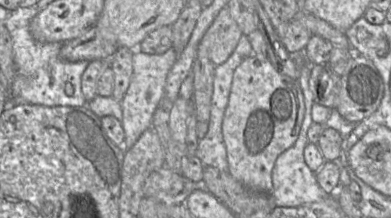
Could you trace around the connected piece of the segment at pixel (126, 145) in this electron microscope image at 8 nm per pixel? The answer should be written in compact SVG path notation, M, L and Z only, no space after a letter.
M173 47L163 54L146 54L139 48L133 51L133 74L129 87L120 102L123 117L121 120L125 133L124 142L118 147L123 151L131 148L140 135L152 127L153 115L156 109L163 103L167 75L176 61L177 53Z

